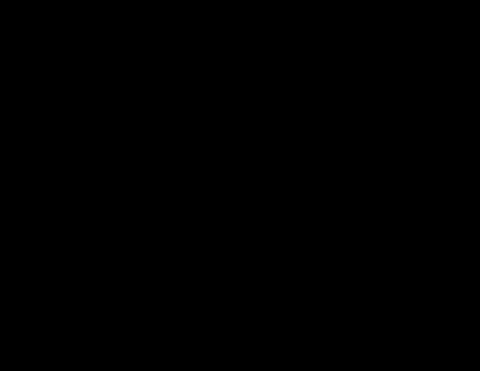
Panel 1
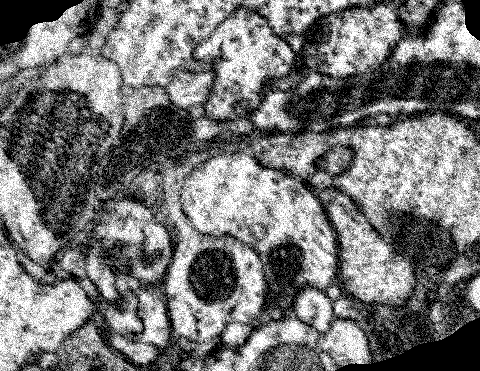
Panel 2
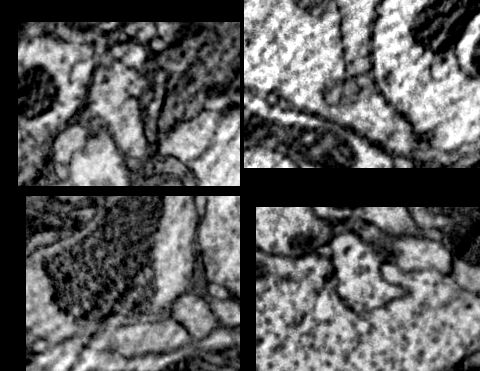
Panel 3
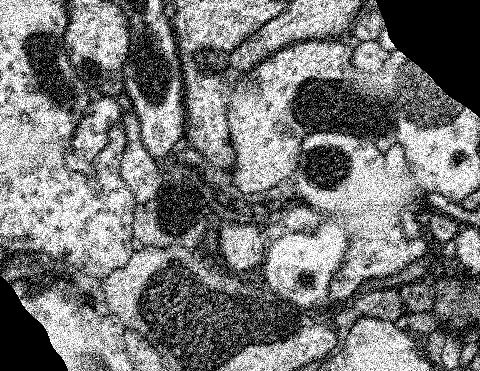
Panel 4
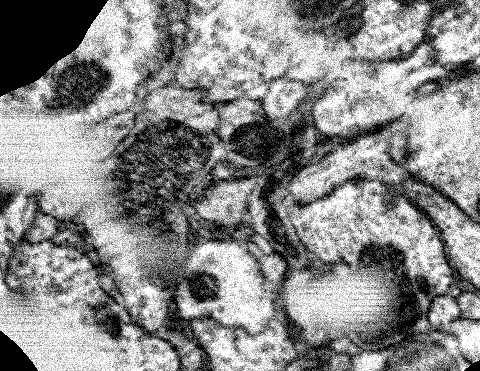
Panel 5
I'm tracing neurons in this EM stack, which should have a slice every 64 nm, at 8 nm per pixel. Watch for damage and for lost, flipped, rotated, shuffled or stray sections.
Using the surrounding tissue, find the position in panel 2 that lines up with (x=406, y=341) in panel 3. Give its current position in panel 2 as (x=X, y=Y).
(x=177, y=7)

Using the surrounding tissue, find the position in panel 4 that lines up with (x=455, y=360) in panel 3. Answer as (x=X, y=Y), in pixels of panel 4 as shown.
(x=68, y=262)

